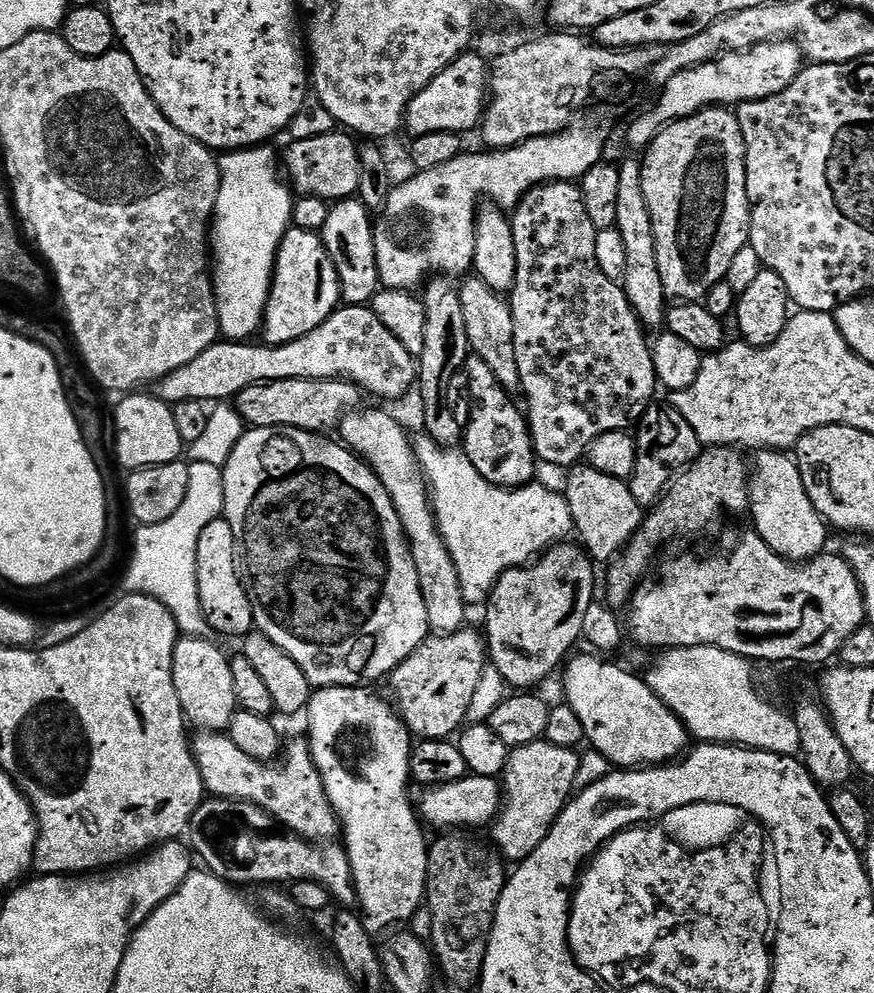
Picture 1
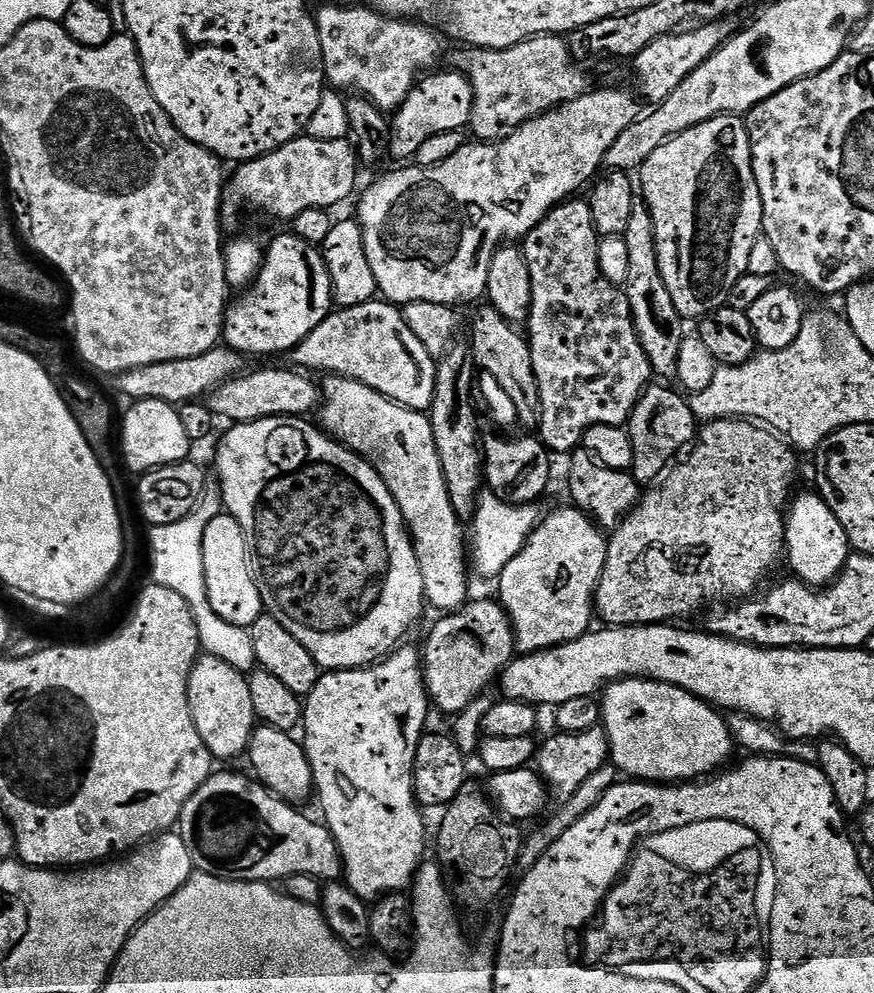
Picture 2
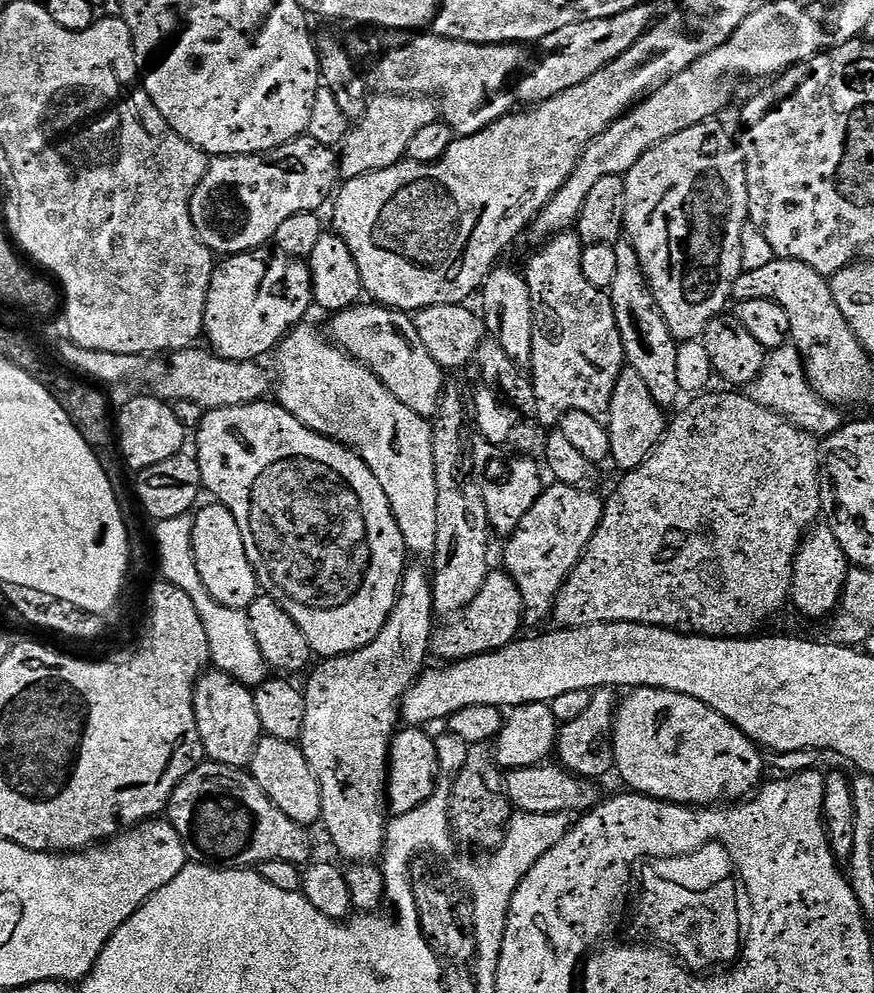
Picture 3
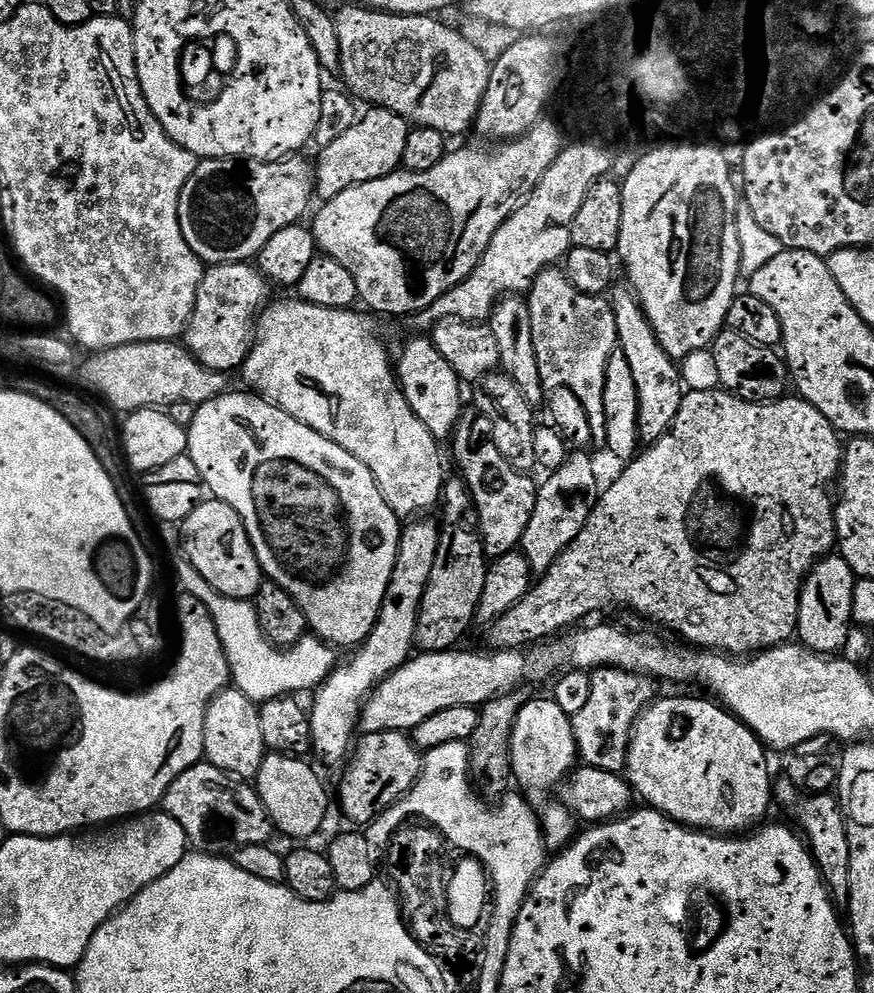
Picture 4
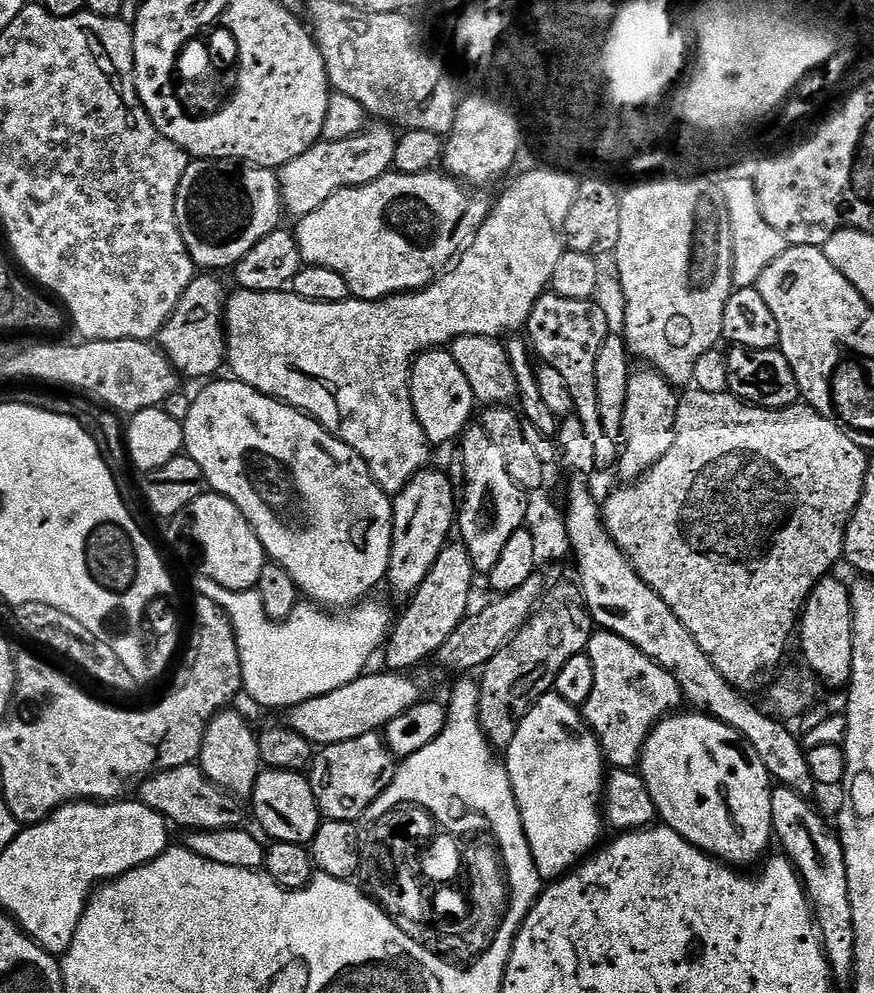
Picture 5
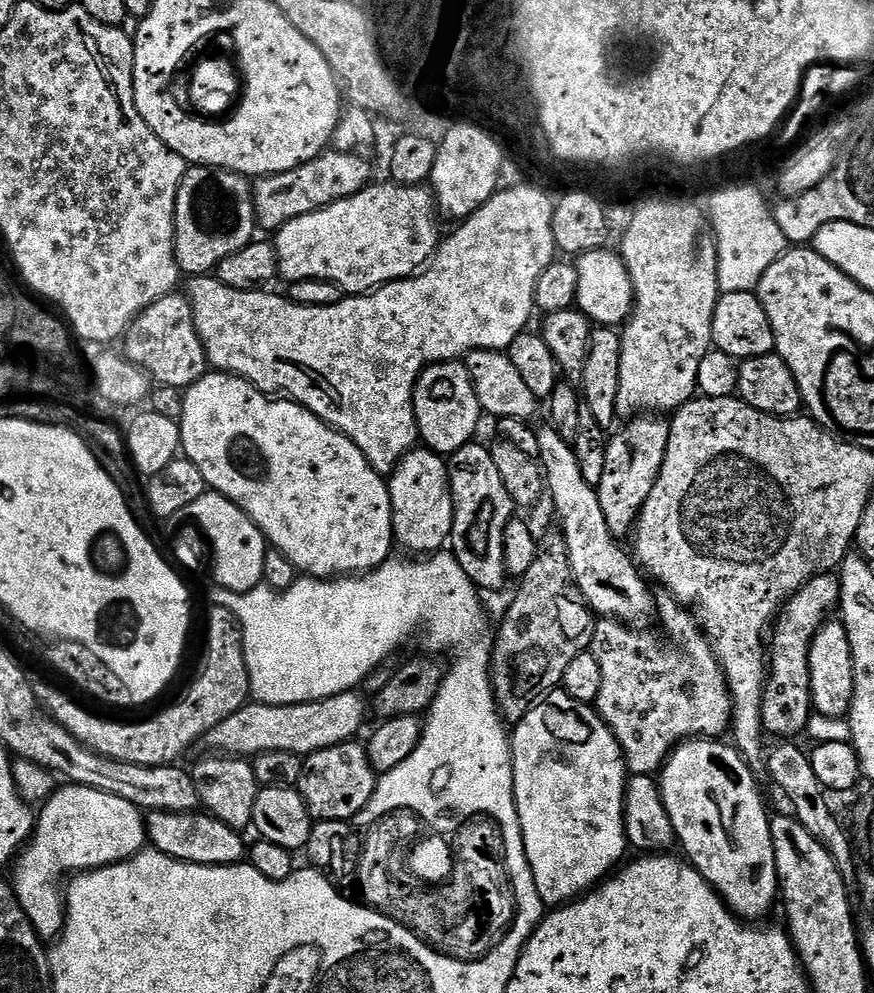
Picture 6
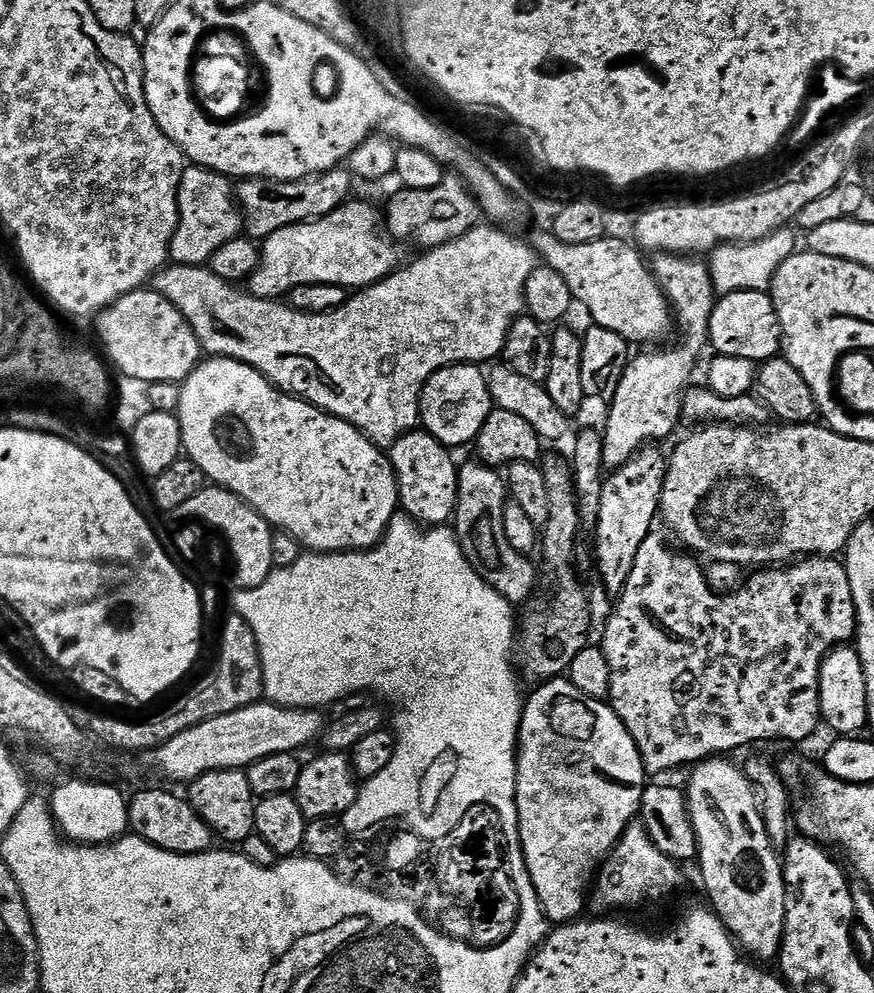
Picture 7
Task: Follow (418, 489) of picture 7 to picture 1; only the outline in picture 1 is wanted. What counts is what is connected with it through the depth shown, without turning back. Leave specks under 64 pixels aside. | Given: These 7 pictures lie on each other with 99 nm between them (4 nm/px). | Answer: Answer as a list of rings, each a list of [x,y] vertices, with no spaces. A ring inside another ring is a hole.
[[[368,686],[315,689],[306,709],[306,739],[312,749],[314,766],[318,766],[326,798],[336,812],[342,847],[352,867],[352,885],[356,887],[356,903],[364,925],[369,932],[380,934],[393,926],[403,925],[400,923],[410,919],[419,908],[421,911],[428,886],[430,844],[427,839],[424,841],[425,829],[413,801],[412,804],[408,801],[413,737],[395,707],[387,699],[384,701],[382,697],[375,696],[372,691]]]

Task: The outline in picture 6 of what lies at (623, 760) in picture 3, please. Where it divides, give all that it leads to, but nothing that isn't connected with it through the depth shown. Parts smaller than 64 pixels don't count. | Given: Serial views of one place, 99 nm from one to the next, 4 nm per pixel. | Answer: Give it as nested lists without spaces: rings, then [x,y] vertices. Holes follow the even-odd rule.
[[[689,738],[683,744],[676,745],[672,749],[672,755],[664,762],[664,767],[658,776],[658,787],[660,790],[660,797],[664,799],[666,810],[670,814],[670,822],[672,823],[672,830],[678,844],[684,847],[683,855],[686,857],[689,864],[693,868],[697,868],[709,884],[720,893],[723,897],[724,903],[740,916],[764,916],[772,908],[772,903],[776,900],[776,888],[781,887],[782,881],[778,870],[776,869],[776,847],[772,841],[772,816],[768,808],[764,805],[764,796],[760,793],[760,784],[757,773],[752,771],[752,765],[745,760],[744,755],[739,748],[733,746],[731,743],[723,744],[725,741],[720,738]]]

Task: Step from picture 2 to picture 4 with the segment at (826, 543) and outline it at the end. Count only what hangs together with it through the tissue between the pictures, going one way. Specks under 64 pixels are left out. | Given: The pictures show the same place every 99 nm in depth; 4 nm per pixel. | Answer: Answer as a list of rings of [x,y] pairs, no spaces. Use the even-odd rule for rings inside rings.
[[[839,554],[825,556],[808,571],[804,587],[800,589],[796,623],[799,643],[805,648],[821,654],[843,653],[840,651],[848,644],[848,624],[853,623],[852,591],[856,588],[857,579],[856,573]]]

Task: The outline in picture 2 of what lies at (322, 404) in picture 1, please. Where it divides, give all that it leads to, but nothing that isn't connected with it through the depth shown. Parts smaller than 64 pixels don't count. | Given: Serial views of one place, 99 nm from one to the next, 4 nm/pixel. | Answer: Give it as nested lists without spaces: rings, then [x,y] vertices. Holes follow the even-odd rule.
[[[260,368],[257,372],[248,370],[239,376],[231,376],[207,393],[208,409],[213,417],[220,419],[221,416],[232,424],[245,424],[271,416],[303,417],[303,412],[317,407],[318,388],[304,377],[307,375],[303,371],[295,371],[291,372],[288,368]]]

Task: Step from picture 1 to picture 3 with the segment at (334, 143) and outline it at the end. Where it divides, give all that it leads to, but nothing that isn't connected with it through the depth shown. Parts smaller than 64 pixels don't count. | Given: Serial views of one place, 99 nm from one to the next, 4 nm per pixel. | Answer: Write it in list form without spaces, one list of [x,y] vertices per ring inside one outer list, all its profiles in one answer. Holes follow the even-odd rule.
[[[311,138],[291,140],[270,154],[221,156],[209,163],[208,172],[192,195],[190,218],[198,238],[217,257],[254,252],[275,237],[286,218],[303,212],[319,213],[324,199],[337,191],[340,179],[337,153]]]

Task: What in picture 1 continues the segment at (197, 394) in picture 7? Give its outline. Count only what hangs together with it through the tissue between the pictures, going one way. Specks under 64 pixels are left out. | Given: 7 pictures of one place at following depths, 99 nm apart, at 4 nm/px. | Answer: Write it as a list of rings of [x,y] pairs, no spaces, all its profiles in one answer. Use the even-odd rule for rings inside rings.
[[[249,427],[244,433],[244,437],[238,442],[238,446],[234,446],[234,450],[230,454],[230,458],[222,469],[224,473],[224,516],[230,522],[230,526],[234,530],[234,538],[238,545],[239,551],[242,553],[242,572],[246,577],[246,587],[248,595],[252,598],[255,608],[254,624],[259,631],[265,632],[274,642],[274,646],[278,646],[282,650],[286,650],[286,654],[290,654],[290,658],[294,658],[294,662],[298,662],[298,666],[302,670],[302,674],[306,674],[306,678],[313,686],[318,688],[358,688],[361,686],[375,685],[375,680],[380,680],[392,673],[395,668],[400,665],[406,658],[410,658],[410,654],[414,654],[414,650],[418,650],[418,646],[423,640],[427,640],[430,635],[428,619],[426,618],[426,602],[422,602],[422,590],[418,582],[418,570],[414,566],[414,558],[411,550],[408,549],[408,540],[404,536],[404,527],[398,518],[396,508],[392,504],[390,494],[382,486],[382,482],[378,479],[375,472],[352,451],[351,448],[343,443],[337,442],[335,439],[327,440],[329,437],[324,434],[315,432],[307,432],[306,430],[298,430],[297,428],[254,428]]]

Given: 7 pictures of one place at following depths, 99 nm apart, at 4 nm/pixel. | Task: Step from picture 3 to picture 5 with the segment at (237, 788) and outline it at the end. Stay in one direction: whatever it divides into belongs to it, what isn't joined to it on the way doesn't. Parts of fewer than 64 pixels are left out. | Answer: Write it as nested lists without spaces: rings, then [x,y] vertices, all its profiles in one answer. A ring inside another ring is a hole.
[[[195,763],[157,771],[147,777],[139,788],[138,799],[141,804],[159,812],[165,820],[171,822],[175,827],[177,824],[178,827],[184,828],[183,830],[209,832],[210,830],[231,828],[237,823],[237,801],[228,793],[223,792],[215,782],[208,780],[204,771]]]

